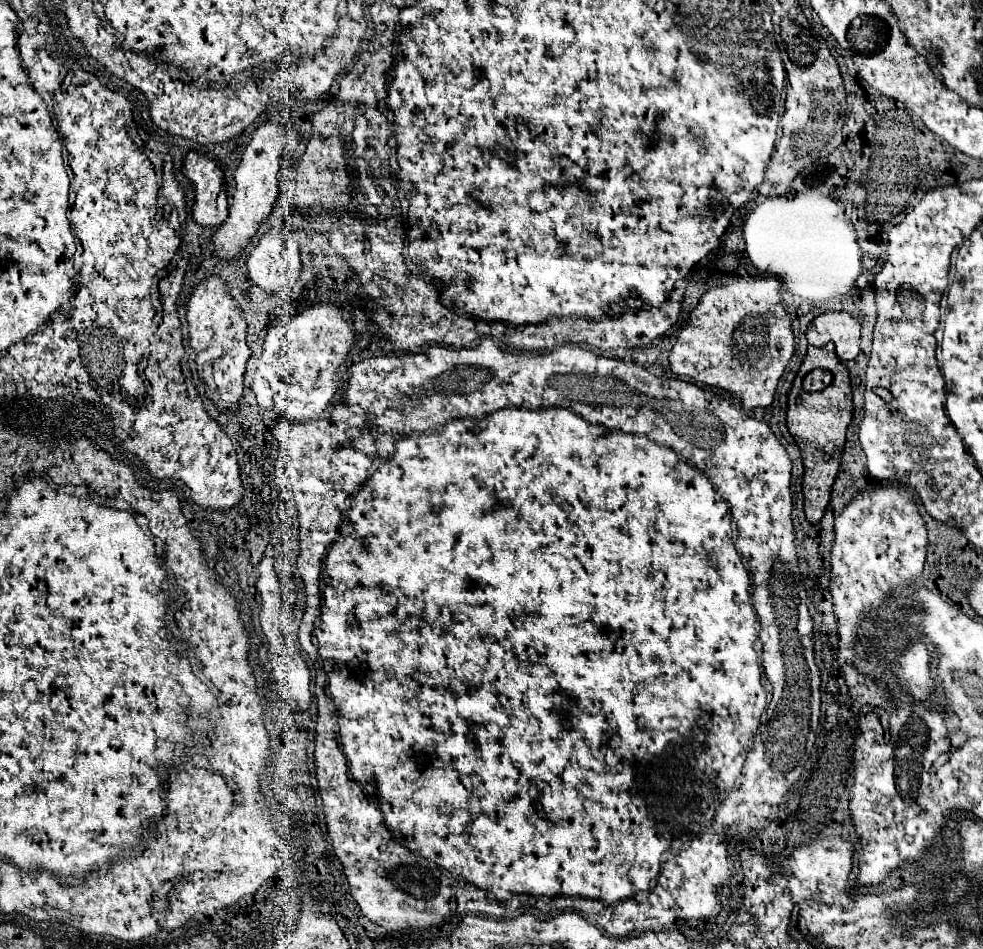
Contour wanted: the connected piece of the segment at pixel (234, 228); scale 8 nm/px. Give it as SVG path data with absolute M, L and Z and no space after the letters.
M269 119L265 121L253 135L249 147L245 149L241 163L235 171L235 195L231 199L229 205L229 219L221 225L221 229L213 235L215 241L215 255L219 257L239 257L239 251L247 245L247 241L257 233L259 225L263 219L267 219L267 215L271 213L273 201L279 195L279 169L281 169L281 159L285 153L285 147L297 147L301 143L301 135L297 129L287 127L285 123L281 123L281 119Z

